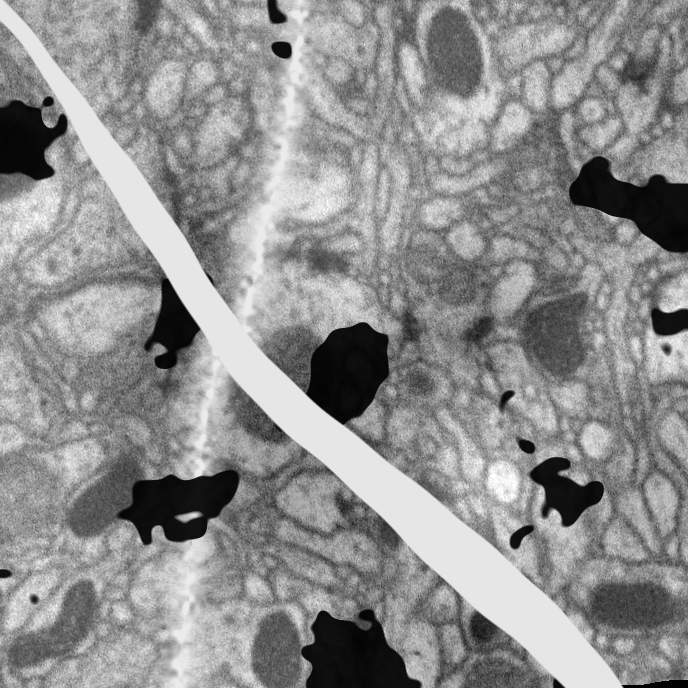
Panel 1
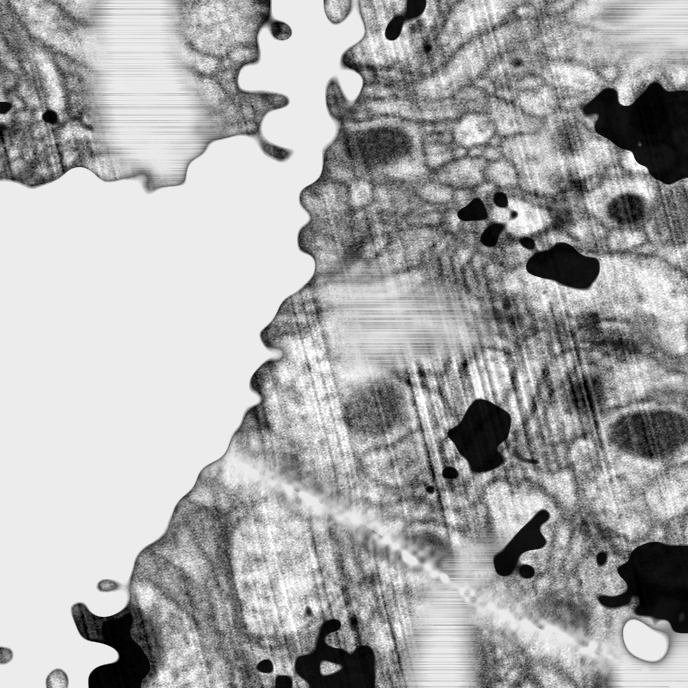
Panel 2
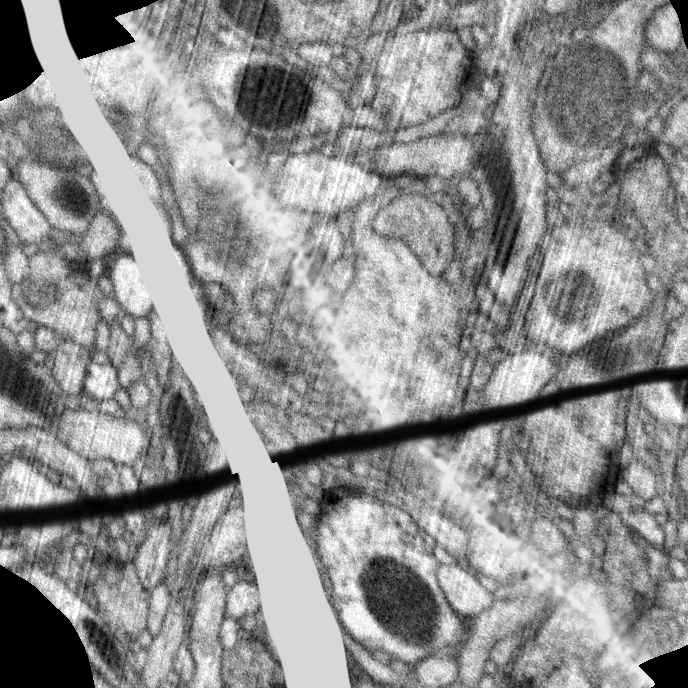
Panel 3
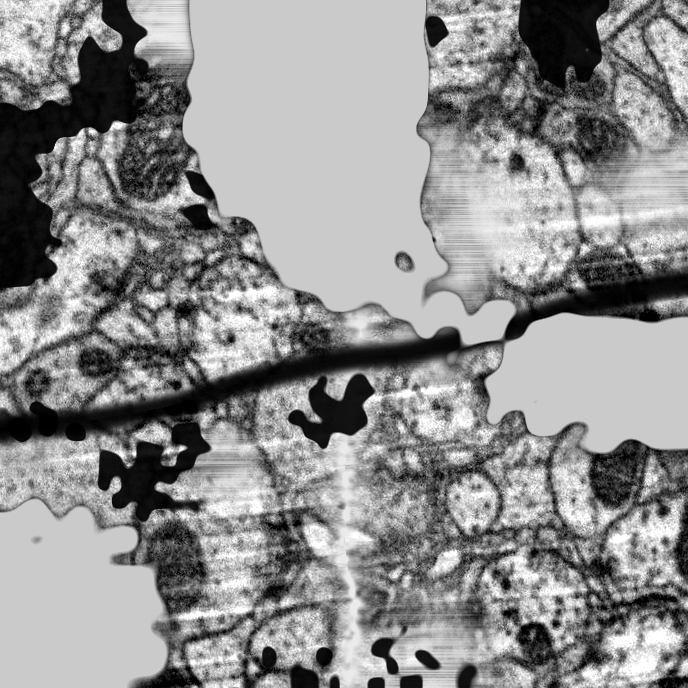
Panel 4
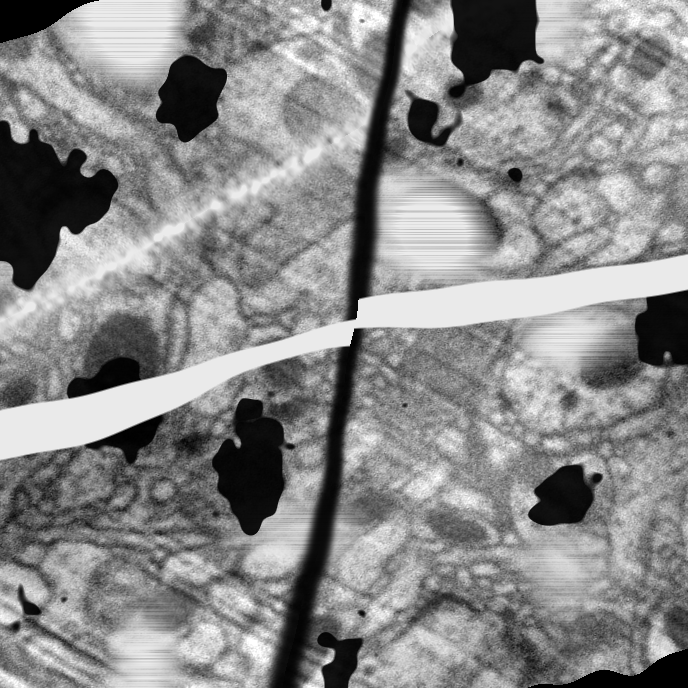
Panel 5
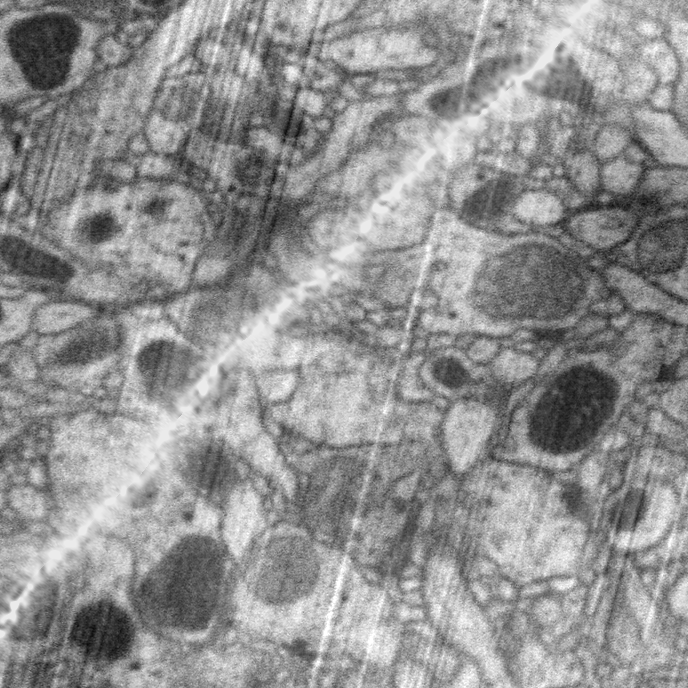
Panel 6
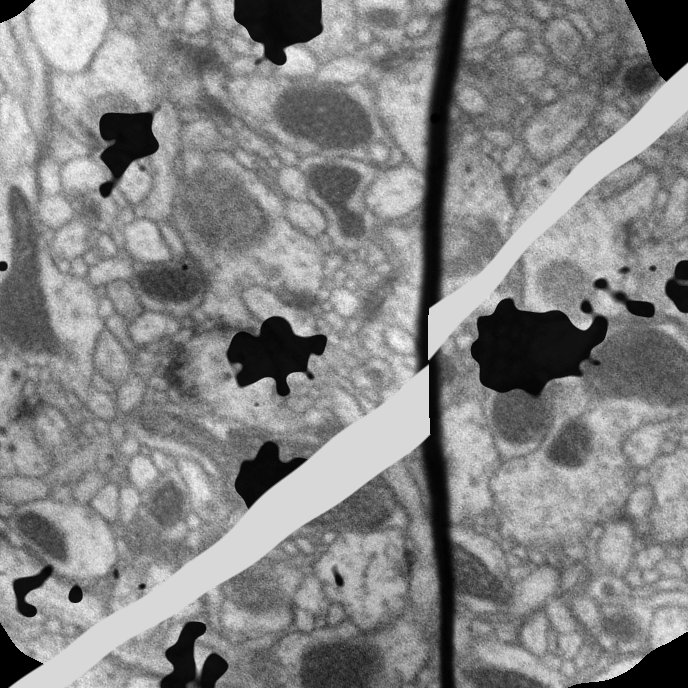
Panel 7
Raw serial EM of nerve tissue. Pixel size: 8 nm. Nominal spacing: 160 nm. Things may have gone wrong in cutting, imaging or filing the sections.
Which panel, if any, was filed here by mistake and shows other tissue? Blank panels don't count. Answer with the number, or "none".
4

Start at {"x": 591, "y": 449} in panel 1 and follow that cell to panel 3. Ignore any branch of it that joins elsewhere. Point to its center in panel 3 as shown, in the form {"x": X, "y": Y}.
{"x": 102, "y": 382}

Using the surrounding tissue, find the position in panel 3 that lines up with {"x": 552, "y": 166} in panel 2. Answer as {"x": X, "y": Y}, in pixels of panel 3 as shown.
{"x": 78, "y": 287}

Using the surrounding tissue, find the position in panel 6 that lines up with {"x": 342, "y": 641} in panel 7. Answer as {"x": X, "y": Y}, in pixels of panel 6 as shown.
{"x": 103, "y": 176}

